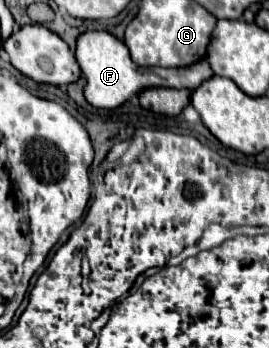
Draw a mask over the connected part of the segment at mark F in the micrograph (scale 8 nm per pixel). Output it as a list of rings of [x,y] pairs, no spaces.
[[[95,30],[95,32],[85,32],[77,40],[77,62],[83,70],[83,76],[87,78],[85,84],[85,98],[91,106],[95,108],[105,108],[105,110],[115,110],[123,106],[129,98],[141,94],[147,88],[187,88],[195,90],[199,88],[205,80],[213,78],[211,66],[203,60],[197,64],[191,64],[187,68],[141,68],[135,66],[135,62],[129,56],[127,46],[111,36],[109,32]]]

